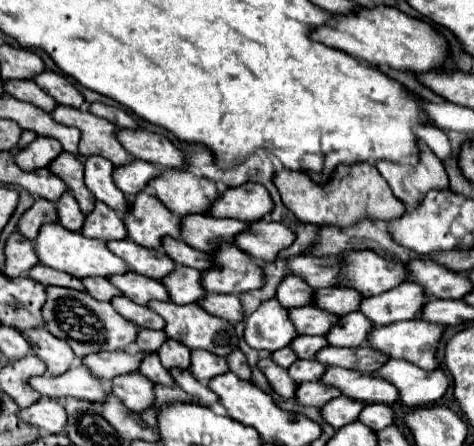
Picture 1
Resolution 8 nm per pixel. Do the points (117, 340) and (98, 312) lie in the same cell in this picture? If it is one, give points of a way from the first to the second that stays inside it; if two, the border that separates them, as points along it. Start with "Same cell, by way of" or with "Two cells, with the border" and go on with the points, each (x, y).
Same cell, by way of (115, 333)

